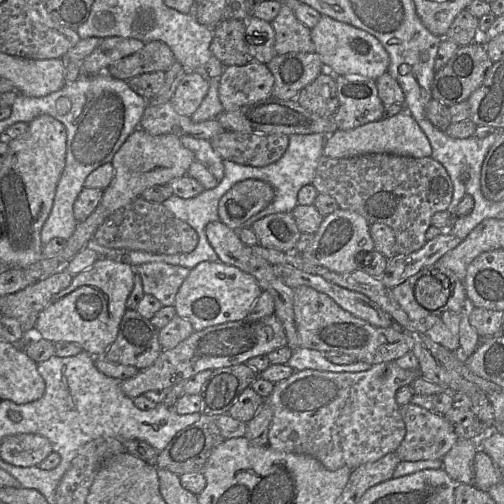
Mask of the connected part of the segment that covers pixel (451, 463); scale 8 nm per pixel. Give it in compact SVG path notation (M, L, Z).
M459 439L442 458L442 469L456 484L473 485L474 457L478 450L478 441Z

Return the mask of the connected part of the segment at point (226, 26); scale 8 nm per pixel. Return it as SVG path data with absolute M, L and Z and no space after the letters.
M223 18L213 27L210 51L226 66L242 66L254 60L246 41L246 20Z

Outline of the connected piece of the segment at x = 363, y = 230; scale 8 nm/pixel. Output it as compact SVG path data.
M338 208L323 217L318 230L314 233L309 245L302 251L301 256L313 264L323 266L337 273L361 270L359 260L365 256L365 253L374 250L369 228L369 222L360 214Z

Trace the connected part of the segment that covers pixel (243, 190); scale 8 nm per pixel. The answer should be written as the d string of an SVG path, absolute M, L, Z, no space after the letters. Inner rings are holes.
M246 179L235 183L219 200L219 220L233 230L241 229L241 225L251 216L266 208L274 199L275 190L271 184L257 179Z

